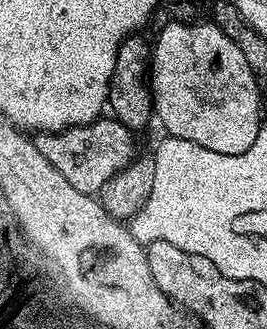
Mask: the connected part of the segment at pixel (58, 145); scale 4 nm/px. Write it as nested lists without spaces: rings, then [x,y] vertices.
[[[104,116],[86,126],[71,126],[66,130],[42,132],[35,137],[37,150],[67,180],[72,188],[85,194],[97,195],[102,186],[133,162],[133,131],[122,125],[117,119]]]

